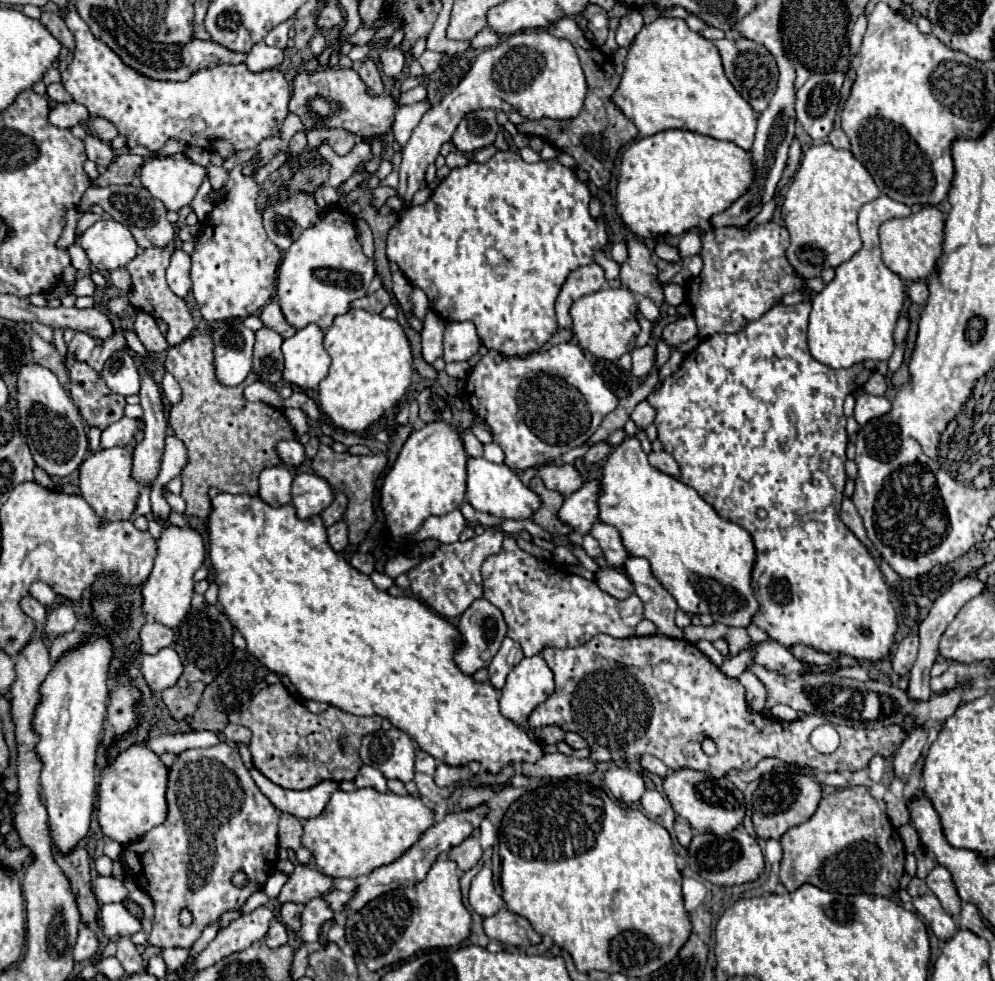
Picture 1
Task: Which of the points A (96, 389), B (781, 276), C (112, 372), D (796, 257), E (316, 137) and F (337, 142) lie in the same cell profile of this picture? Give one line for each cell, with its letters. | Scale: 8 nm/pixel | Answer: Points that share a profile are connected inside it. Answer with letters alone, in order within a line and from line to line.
A
B
C
D
E F

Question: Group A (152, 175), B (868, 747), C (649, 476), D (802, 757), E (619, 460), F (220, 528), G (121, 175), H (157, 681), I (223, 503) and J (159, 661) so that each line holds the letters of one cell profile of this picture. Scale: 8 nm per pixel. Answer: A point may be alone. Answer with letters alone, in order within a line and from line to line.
A
B D
C E
F I
G
H J

